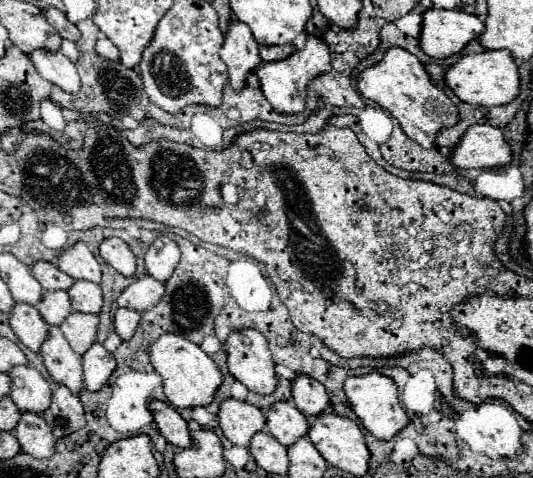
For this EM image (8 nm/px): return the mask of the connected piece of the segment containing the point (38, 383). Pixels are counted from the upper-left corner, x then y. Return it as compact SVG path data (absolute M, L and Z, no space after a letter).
M14 365L8 375L12 379L10 397L20 411L44 413L44 409L48 409L52 391L38 369L30 365Z

